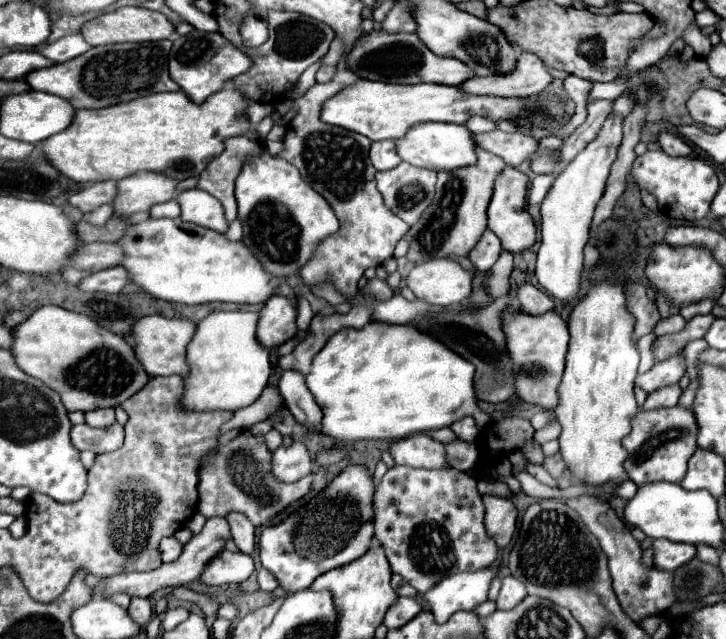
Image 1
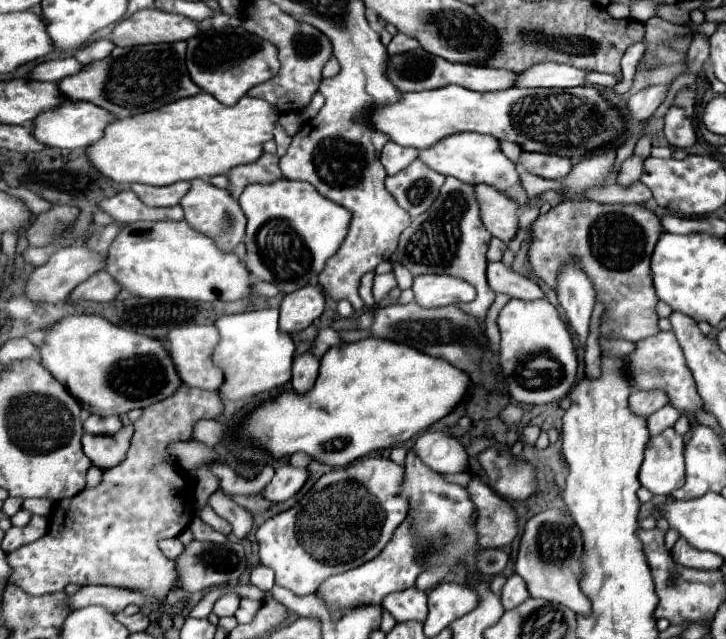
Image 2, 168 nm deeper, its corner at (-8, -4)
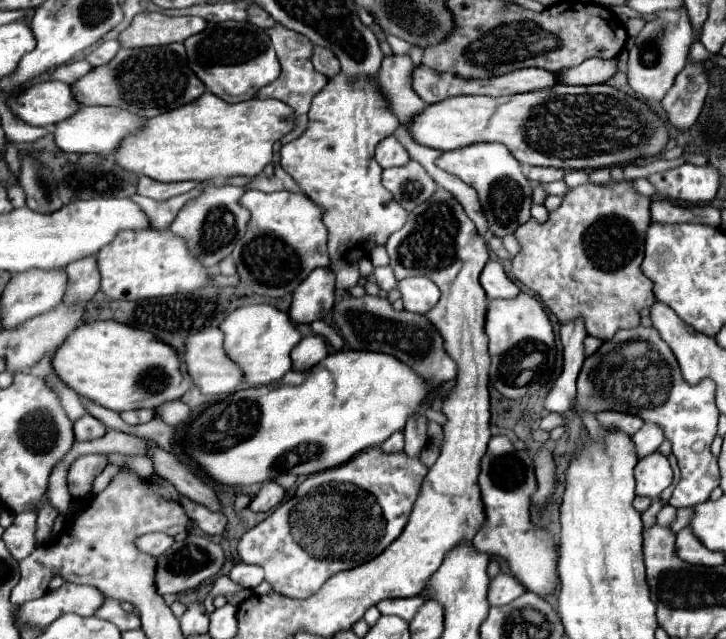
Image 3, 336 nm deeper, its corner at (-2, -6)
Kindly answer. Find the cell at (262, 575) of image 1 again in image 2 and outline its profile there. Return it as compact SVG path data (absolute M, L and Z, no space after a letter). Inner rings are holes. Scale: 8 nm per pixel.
M256 566L250 574L250 582L254 586L258 586L260 590L272 590L274 588L274 572L272 568L266 568L266 566Z

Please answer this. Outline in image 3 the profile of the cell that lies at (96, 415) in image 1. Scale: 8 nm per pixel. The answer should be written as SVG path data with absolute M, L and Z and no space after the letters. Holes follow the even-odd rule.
M84 414L80 420L74 422L74 436L76 440L96 440L106 434L106 426L90 414Z

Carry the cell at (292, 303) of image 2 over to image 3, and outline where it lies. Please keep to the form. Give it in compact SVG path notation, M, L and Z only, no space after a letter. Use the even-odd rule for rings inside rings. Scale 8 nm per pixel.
M314 268L310 276L294 290L290 318L296 324L310 324L330 312L334 304L334 274L326 268Z

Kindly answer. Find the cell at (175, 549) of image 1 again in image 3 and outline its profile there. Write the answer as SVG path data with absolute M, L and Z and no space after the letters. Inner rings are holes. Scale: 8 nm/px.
M144 534L144 536L136 538L138 550L142 550L150 556L164 554L172 546L172 542L174 542L174 538L170 538L168 534Z

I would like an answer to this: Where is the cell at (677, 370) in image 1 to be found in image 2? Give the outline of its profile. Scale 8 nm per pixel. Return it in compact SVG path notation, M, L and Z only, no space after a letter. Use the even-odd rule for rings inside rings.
M634 390L630 396L630 410L634 414L640 414L644 418L648 418L652 412L656 412L658 408L668 404L668 396L666 392L642 392L642 390Z

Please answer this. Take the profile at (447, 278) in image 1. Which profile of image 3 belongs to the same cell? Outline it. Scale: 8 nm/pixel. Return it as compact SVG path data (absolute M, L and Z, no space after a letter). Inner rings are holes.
M426 276L404 278L404 280L398 282L398 288L402 292L404 308L408 312L426 314L440 300L438 286L430 278L426 278Z

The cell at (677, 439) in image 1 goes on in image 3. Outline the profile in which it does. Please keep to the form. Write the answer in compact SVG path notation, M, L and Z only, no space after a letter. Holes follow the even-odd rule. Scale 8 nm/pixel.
M654 452L636 464L634 478L636 478L636 494L656 500L660 498L662 490L666 490L672 484L674 472L670 468L668 458L662 456L660 452Z

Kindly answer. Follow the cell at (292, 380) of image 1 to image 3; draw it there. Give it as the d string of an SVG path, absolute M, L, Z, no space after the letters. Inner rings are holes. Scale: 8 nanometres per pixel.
M306 336L294 350L292 350L292 362L294 370L310 370L314 364L324 360L328 356L328 342L322 336Z

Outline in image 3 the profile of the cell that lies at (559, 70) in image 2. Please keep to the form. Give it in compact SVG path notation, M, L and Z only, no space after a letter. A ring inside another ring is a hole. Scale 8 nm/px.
M588 58L576 68L568 68L558 72L558 80L562 84L604 84L618 72L618 60L602 60L602 58Z

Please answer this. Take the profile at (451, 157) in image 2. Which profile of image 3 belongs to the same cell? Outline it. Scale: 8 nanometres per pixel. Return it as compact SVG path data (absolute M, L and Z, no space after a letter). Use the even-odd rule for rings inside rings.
M470 144L458 150L450 150L444 152L436 164L458 176L462 182L470 184L472 188L476 188L478 198L480 198L480 206L482 206L482 214L488 220L488 232L492 236L506 236L506 234L514 234L514 230L530 220L530 206L532 206L532 192L534 186L532 182L524 176L522 164L510 154L510 150L506 150L506 146L502 144Z

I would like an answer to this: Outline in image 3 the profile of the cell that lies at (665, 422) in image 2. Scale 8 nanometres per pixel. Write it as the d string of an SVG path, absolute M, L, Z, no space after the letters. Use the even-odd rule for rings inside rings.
M644 424L632 436L632 442L634 442L634 448L636 448L638 458L644 458L644 456L656 452L658 446L662 444L662 440L664 440L664 432L656 424Z

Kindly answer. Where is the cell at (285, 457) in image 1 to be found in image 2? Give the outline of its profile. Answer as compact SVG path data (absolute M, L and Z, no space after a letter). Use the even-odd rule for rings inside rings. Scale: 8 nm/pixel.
M284 464L276 468L276 474L272 482L264 488L264 496L270 502L284 502L292 498L308 480L308 470L306 468L294 468L292 464Z

